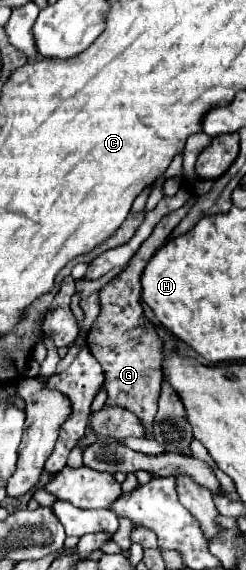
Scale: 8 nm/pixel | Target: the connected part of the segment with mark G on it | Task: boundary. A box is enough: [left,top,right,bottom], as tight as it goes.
[87,197,195,433]

